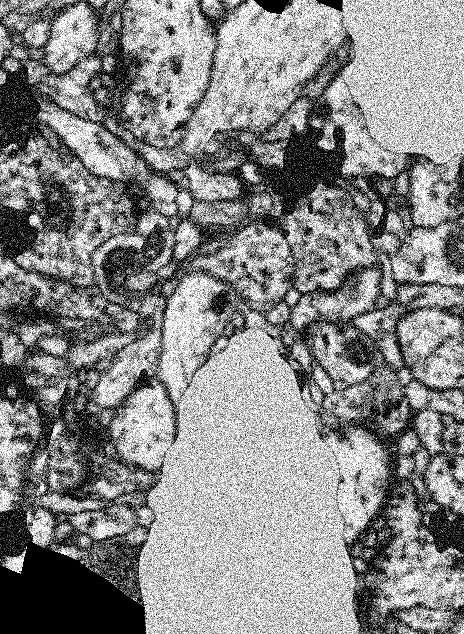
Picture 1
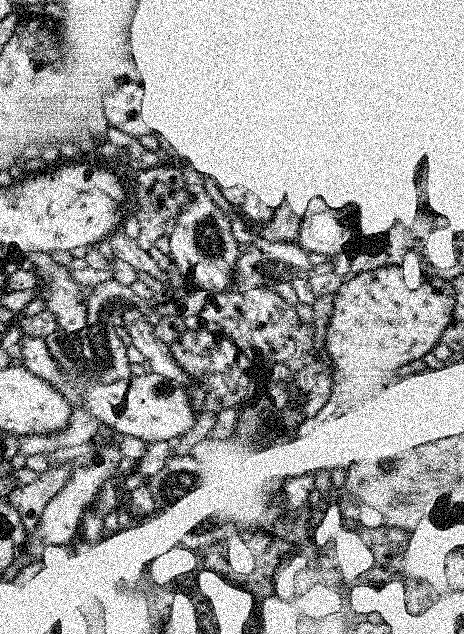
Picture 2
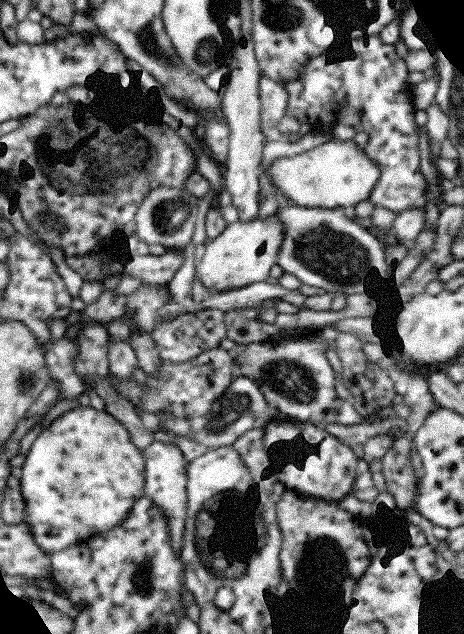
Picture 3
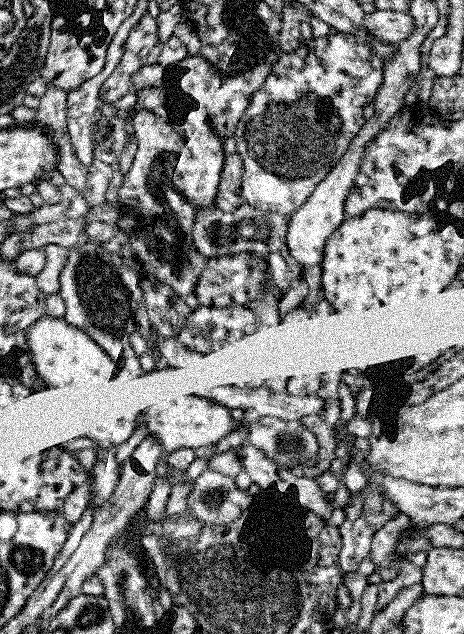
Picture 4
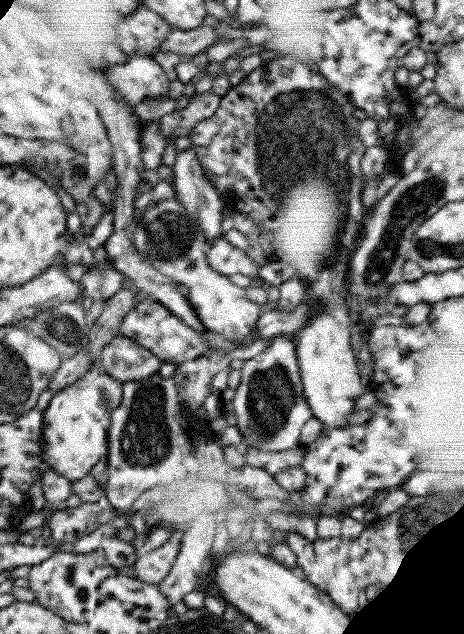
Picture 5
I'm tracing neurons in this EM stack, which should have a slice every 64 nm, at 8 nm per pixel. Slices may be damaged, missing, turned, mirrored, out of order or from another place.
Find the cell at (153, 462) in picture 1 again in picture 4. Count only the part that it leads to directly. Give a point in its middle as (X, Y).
(67, 358)

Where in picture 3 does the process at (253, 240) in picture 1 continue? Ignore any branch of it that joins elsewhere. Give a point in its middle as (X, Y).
(181, 339)

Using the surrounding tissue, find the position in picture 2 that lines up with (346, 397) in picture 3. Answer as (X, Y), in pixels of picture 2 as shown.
(177, 199)

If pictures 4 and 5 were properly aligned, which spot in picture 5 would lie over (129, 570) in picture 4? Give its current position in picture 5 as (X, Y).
(370, 257)

